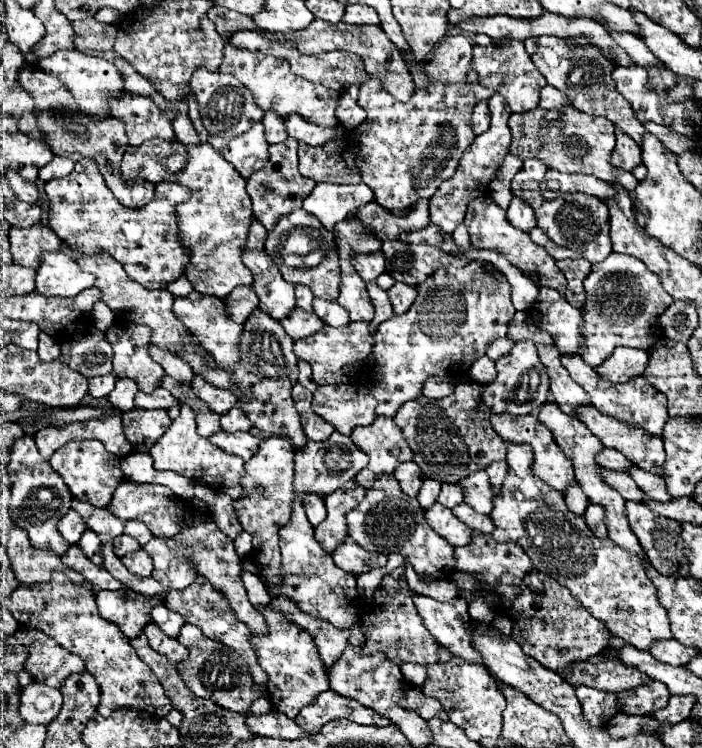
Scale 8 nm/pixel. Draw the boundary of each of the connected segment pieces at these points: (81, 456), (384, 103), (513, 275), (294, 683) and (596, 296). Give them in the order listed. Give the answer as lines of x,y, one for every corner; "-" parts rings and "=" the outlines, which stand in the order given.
98,440
68,442
66,446
56,450
56,454
50,458
50,466
64,478
64,482
70,488
74,498
78,498
82,502
90,502
98,508
108,508
116,486
122,484
124,478
114,478
112,474
100,474
100,446
102,446
102,442
98,442
=
458,32
446,34
438,44
440,46
432,50
430,60
424,64
424,74
428,80
426,86
414,88
414,94
408,102
398,102
382,86
382,82
378,82
378,78
368,76
368,80
360,86
358,104
368,112
368,118
352,130
352,150
356,154
358,174
362,174
362,180
374,190
376,202
388,210
404,210
420,198
430,200
434,196
440,182
456,172
458,160
476,138
470,126
472,108
480,100
488,100
496,94
496,90
490,90
488,86
482,86
478,82
478,74
474,74
474,68
470,66
470,60
474,56
474,44
470,36
=
480,250
478,260
492,262
494,266
500,266
504,270
504,276
508,278
508,282
512,286
512,304
516,306
516,310
528,310
532,306
532,302
536,302
538,286
530,278
526,278
518,268
514,268
504,256
500,256
498,252
=
256,606
256,610
266,618
268,634
264,636
252,636
250,644
254,646
254,652
258,656
260,666
268,674
268,694
274,704
274,708
288,718
296,718
298,712
314,702
318,694
326,692
330,688
330,680
326,674
326,666
322,666
322,658
318,654
318,648
314,646
314,638
302,630
302,626
294,626
290,618
282,618
276,610
270,610
268,606
=
612,252
604,262
592,266
590,278
586,278
584,288
586,288
588,300
584,306
584,324
586,326
584,326
582,334
586,334
586,338
582,340
582,360
586,364
590,364
592,368
600,366
612,354
612,350
616,346
650,350
652,344
662,336
662,328
658,326
658,318
660,318
662,310
666,310
674,300
670,298
670,294
666,294
658,276
654,272
650,272
638,258

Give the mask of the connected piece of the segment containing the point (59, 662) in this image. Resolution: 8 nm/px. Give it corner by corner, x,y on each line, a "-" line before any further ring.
20,626
14,638
30,650
24,668
30,670
30,674
38,682
46,682
48,686
60,688
66,676
84,670
82,658
70,654
68,650
62,650
62,646
58,646
50,636
42,634
40,630

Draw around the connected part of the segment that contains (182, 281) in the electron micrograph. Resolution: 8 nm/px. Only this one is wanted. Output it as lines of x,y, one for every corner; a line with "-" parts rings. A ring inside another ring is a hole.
178,278
178,280
170,282
166,286
166,290
170,290
174,296
186,296
194,290
194,286
192,286
192,282
188,282
188,278

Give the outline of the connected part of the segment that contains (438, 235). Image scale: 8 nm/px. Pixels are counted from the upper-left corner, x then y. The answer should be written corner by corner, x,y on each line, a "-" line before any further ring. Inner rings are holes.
428,224
422,230
400,234
400,240
408,242
408,244
430,244
430,246
440,248
442,246
442,230
438,226
434,226
434,224

